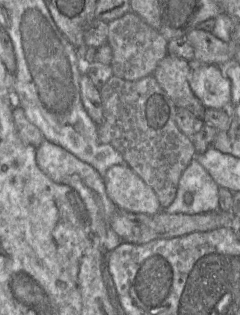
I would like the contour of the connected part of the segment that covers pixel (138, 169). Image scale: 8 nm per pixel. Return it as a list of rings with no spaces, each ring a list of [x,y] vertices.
[[[113,75],[100,89],[104,121],[98,126],[98,137],[102,143],[111,145],[148,186],[161,204],[162,209],[172,204],[176,197],[179,180],[184,170],[197,155],[192,138],[181,132],[176,124],[177,106],[168,97],[153,75],[136,81],[128,81]]]

